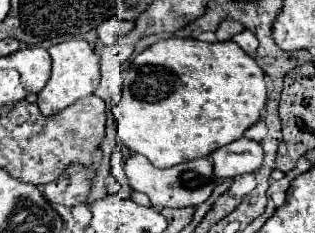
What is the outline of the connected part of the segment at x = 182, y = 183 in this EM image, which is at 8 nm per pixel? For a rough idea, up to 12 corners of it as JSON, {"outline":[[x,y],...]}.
{"outline":[[132,154],[130,186],[158,208],[198,206],[218,178],[208,158],[156,168]]}

